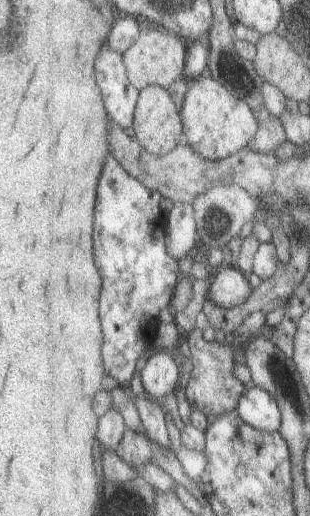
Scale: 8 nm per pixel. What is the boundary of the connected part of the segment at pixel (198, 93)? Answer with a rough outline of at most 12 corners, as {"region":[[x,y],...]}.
{"region":[[191,82],[188,143],[225,160],[260,131],[257,107],[224,82]]}

